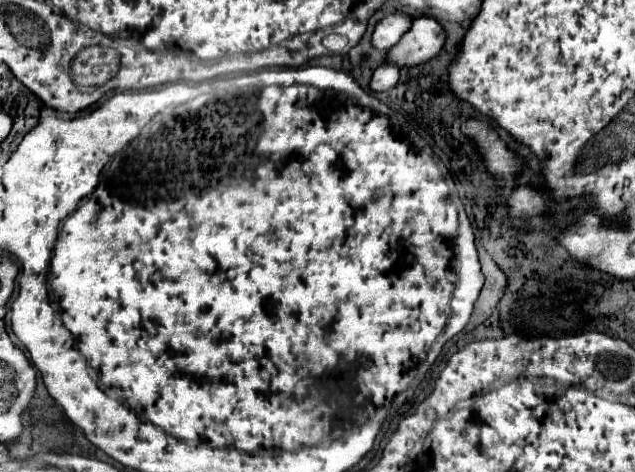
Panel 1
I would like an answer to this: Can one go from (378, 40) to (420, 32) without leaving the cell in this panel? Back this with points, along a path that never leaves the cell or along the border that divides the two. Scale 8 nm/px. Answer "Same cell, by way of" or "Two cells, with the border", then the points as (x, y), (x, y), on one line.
Two cells, with the border (390, 49), (393, 48), (403, 38), (403, 35), (407, 33), (409, 29), (411, 29), (414, 18)

